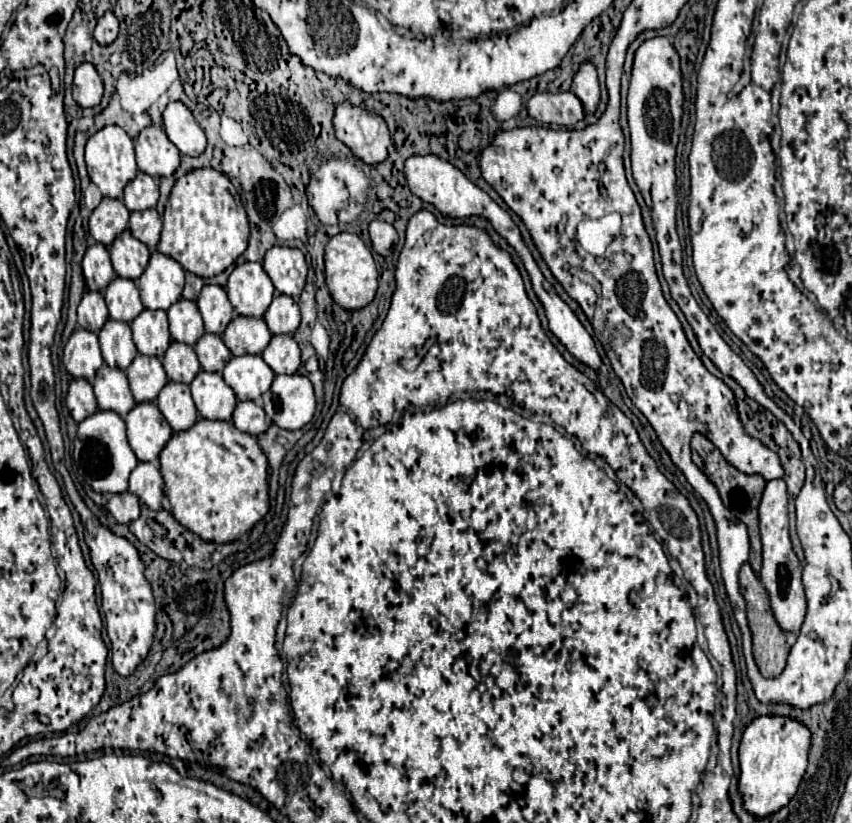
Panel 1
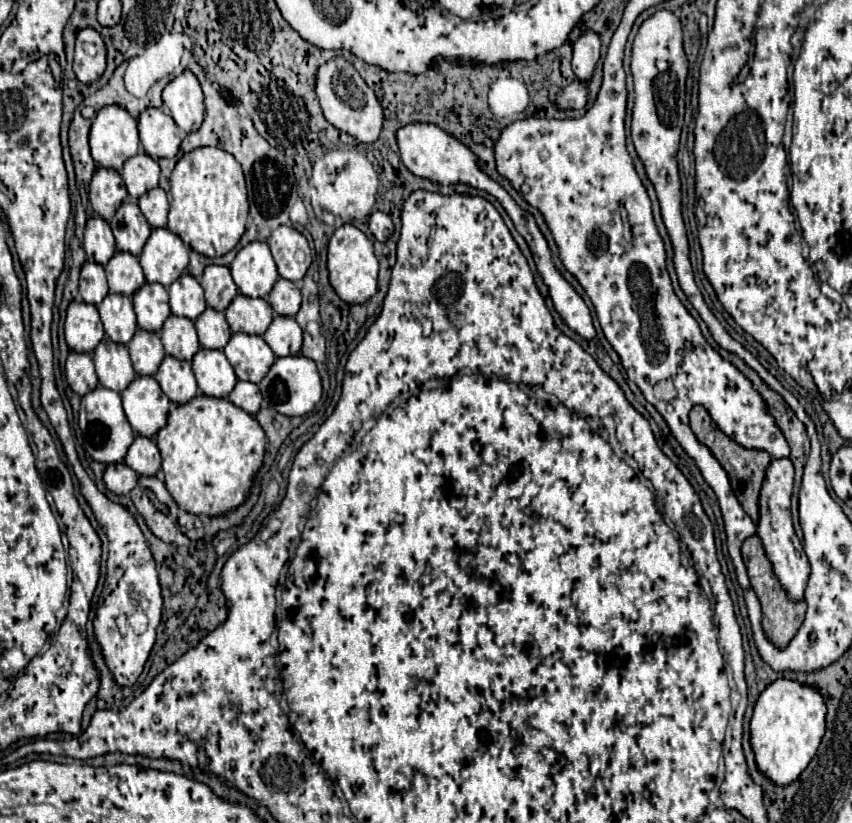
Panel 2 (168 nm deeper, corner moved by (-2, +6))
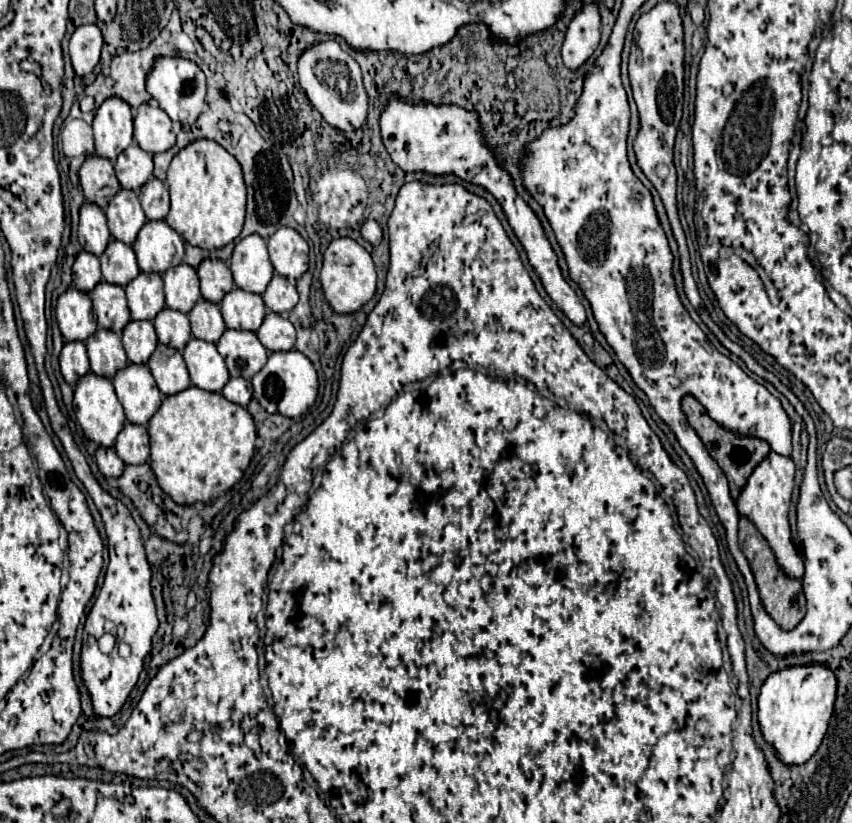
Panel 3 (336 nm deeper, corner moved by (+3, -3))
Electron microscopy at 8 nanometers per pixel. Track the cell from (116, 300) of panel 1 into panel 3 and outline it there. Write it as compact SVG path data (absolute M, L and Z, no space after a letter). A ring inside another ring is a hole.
M111 240L103 256L99 256L99 260L101 260L103 278L111 284L125 286L139 274L133 248L129 244L123 244L121 240Z

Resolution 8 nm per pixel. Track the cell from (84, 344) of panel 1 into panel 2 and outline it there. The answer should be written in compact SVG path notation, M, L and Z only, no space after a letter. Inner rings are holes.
M70 303L66 313L66 343L72 351L88 351L88 355L104 339L104 329L98 317L98 309L86 303Z

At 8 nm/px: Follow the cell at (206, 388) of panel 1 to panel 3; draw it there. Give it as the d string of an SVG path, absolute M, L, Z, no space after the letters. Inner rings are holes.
M191 338L183 350L183 358L191 376L191 384L209 392L221 392L229 380L225 360L219 356L215 344Z

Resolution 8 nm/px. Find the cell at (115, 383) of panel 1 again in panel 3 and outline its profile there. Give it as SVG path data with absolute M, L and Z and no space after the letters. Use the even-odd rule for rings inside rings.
M97 328L87 340L87 354L91 362L91 370L99 376L113 378L119 368L127 364L127 354L121 344L121 336L115 332L107 332L105 328Z

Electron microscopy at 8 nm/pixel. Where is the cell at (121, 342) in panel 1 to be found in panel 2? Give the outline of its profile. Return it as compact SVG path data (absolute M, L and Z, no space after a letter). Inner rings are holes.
M108 295L98 305L106 337L112 339L112 343L128 345L128 341L138 331L136 315L132 309L132 299L124 295Z

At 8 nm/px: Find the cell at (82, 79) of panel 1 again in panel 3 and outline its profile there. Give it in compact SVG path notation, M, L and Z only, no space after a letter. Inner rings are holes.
M83 24L73 32L69 40L69 54L77 76L91 74L91 70L99 62L101 46L103 46L103 38L97 24Z

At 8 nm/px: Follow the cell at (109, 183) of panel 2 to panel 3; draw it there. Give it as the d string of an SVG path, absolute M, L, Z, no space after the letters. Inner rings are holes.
M89 154L81 164L79 180L85 192L85 200L99 204L101 208L105 208L121 188L113 164L107 158L95 154Z

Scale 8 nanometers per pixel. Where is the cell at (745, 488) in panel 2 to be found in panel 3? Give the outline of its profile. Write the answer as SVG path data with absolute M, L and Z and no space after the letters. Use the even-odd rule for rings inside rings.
M685 396L681 400L681 408L683 408L683 412L685 412L691 428L699 434L699 438L707 446L709 454L715 458L715 462L719 464L719 468L725 472L725 476L729 480L729 486L731 486L731 496L737 498L739 492L741 492L741 488L743 488L743 484L747 482L749 474L753 472L753 468L769 454L769 450L771 450L769 444L765 440L759 440L759 438L753 438L753 436L739 436L737 432L731 432L731 430L719 426L715 420L711 420L711 416L707 416L705 408L693 396Z

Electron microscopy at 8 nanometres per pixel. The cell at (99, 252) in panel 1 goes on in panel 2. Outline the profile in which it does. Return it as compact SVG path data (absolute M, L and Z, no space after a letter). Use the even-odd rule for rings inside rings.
M92 217L86 223L84 251L86 251L86 257L90 263L100 263L100 265L106 265L108 259L112 259L112 255L116 253L114 235L104 219Z

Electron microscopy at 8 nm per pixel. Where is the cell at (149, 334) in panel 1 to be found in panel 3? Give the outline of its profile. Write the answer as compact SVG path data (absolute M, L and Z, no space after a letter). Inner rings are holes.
M139 272L131 284L125 288L131 318L135 320L153 320L157 312L165 308L165 296L163 296L163 278L155 272Z

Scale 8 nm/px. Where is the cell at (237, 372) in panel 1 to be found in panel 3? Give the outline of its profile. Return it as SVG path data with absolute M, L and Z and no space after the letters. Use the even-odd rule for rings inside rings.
M227 328L217 342L219 354L225 358L231 376L251 378L267 362L267 348L255 332Z

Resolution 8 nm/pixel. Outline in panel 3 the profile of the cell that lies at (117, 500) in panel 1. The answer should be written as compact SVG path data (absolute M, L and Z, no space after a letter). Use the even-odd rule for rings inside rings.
M99 446L97 452L95 452L95 460L97 460L97 466L103 472L103 476L119 478L123 474L125 464L123 464L123 460L119 460L119 456L117 456L117 452L113 448Z

